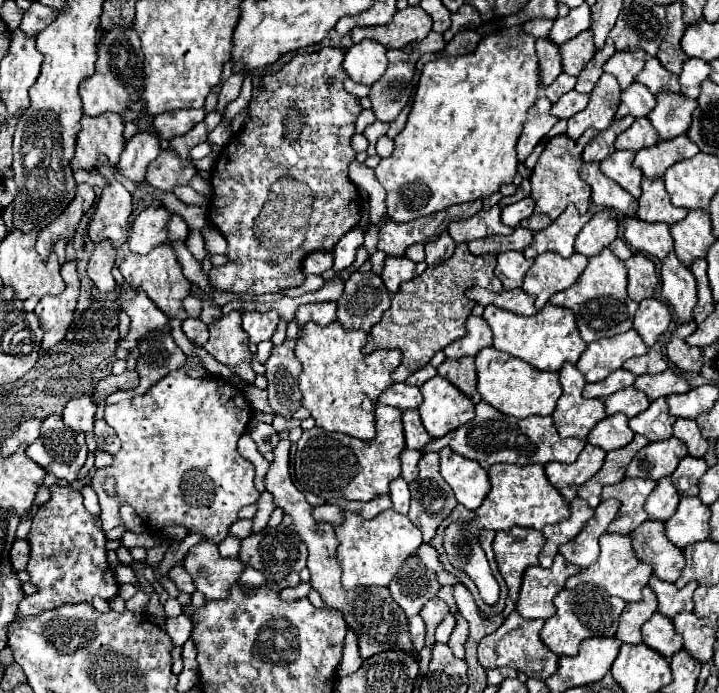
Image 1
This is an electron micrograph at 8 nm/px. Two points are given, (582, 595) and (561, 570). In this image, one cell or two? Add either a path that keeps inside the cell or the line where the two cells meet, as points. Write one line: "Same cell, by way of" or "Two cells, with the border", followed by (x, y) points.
Two cells, with the border (544, 621), (547, 621), (549, 618), (551, 618), (551, 616), (554, 616), (556, 614), (556, 608), (554, 605), (555, 596), (561, 590), (565, 589)

